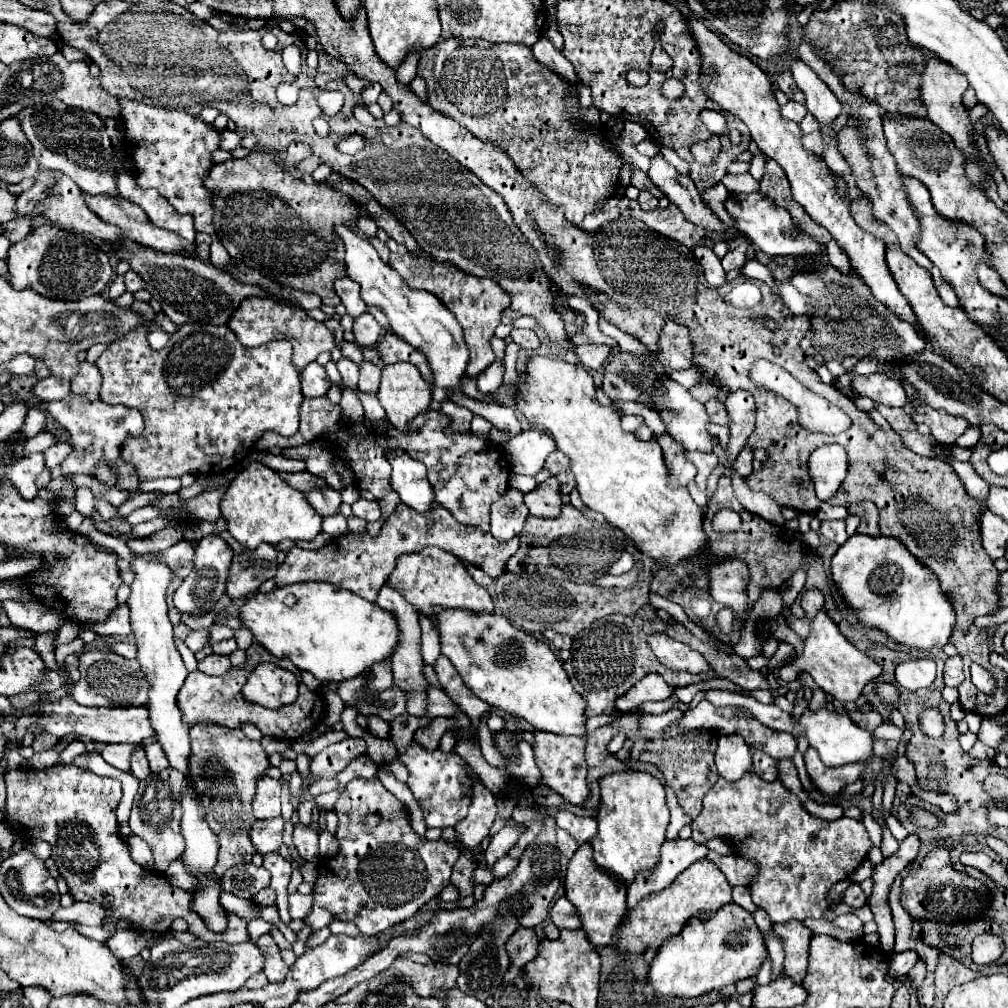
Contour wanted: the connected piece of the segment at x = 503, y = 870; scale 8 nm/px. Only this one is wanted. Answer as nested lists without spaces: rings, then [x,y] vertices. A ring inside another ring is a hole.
[[[506,855],[506,857],[502,857],[500,861],[496,861],[496,865],[492,867],[492,871],[494,871],[494,875],[500,879],[500,877],[506,877],[512,869],[516,869],[516,865],[518,865],[518,861]]]

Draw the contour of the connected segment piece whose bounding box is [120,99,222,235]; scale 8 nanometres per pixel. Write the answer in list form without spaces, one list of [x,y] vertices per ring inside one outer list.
[[[120,99],[124,147],[136,165],[136,185],[140,189],[154,187],[178,213],[192,215],[196,231],[214,233],[214,193],[204,187],[212,163],[212,153],[220,147],[220,133],[204,123],[200,117],[192,117],[182,111],[170,111],[164,107],[150,107],[138,101]]]

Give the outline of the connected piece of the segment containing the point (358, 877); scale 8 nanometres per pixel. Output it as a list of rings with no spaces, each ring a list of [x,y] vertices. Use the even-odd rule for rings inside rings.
[[[352,779],[338,797],[334,811],[338,815],[336,839],[340,843],[340,851],[336,857],[324,859],[324,873],[320,873],[314,883],[314,907],[304,919],[312,933],[336,919],[356,923],[364,935],[382,933],[392,925],[412,917],[424,903],[436,897],[450,883],[452,865],[458,859],[460,849],[442,837],[436,841],[420,837],[410,825],[410,811],[402,801],[386,791],[380,779]]]

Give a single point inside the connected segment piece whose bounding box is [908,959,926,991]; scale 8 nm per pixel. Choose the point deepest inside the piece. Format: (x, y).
(918, 972)

